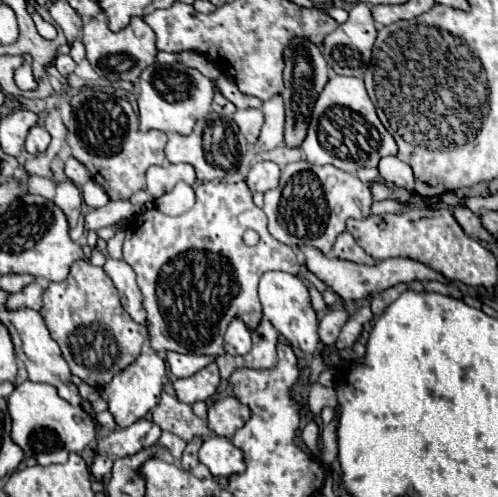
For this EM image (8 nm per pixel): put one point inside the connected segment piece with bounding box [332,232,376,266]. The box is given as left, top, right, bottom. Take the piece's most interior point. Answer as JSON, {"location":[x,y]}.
{"location":[345,246]}

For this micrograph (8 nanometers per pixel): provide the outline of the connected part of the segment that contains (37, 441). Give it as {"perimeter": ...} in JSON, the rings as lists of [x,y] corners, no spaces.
{"perimeter":[[[22,382],[6,398],[12,416],[12,438],[30,458],[34,456],[38,464],[64,464],[70,452],[84,450],[90,442],[100,436],[100,426],[80,408],[64,402],[50,384]]]}

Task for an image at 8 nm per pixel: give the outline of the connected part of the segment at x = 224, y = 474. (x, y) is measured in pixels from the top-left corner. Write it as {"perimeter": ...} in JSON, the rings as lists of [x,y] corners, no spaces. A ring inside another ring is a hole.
{"perimeter":[[[212,436],[202,444],[200,462],[206,464],[216,478],[228,478],[244,470],[242,452],[224,436]]]}

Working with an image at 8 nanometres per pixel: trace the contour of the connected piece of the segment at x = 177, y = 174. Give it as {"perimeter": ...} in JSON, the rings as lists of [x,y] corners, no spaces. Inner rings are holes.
{"perimeter":[[[164,164],[164,166],[152,166],[146,172],[146,182],[148,182],[148,192],[154,198],[160,198],[162,194],[170,192],[176,182],[186,182],[186,184],[194,184],[196,176],[192,166],[188,164]]]}

